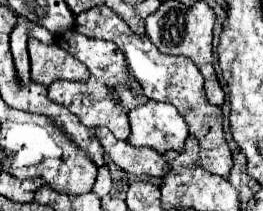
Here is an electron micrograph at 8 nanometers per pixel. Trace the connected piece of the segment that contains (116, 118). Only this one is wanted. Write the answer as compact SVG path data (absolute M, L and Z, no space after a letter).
M68 30L56 38L56 44L70 52L76 60L80 60L88 70L90 78L88 82L68 82L68 80L58 80L48 86L48 98L60 106L66 106L72 114L78 116L78 120L88 126L88 128L98 128L106 126L110 132L120 138L128 140L130 136L130 126L128 126L128 110L140 106L148 101L146 96L134 96L126 86L126 75L128 68L124 62L124 54L120 48L116 48L114 42L106 40L94 40L88 36L80 36L76 30Z

